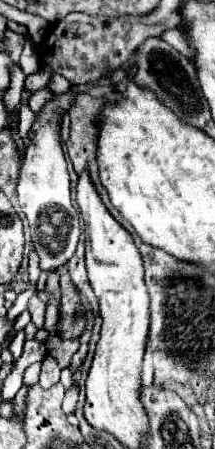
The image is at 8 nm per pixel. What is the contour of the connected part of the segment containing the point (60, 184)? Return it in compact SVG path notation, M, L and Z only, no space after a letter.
M65 94L57 96L53 102L47 102L41 108L33 124L35 130L35 136L31 138L33 144L27 146L27 154L17 184L19 206L29 220L33 246L39 254L39 266L43 270L57 270L59 266L63 266L73 256L79 238L79 216L69 198L69 170L61 150L59 114L57 114L59 110L69 110L69 106L71 94Z

